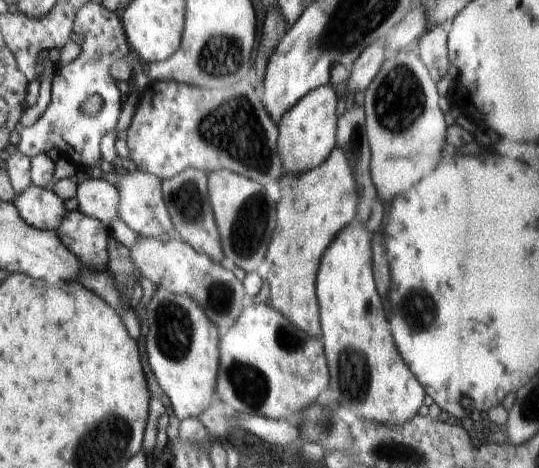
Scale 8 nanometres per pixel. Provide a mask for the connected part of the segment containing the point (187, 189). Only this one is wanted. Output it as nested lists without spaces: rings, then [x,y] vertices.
[[[187,167],[175,176],[161,180],[161,192],[174,228],[175,236],[187,243],[196,253],[222,263],[224,252],[212,206],[208,196],[206,172]]]

